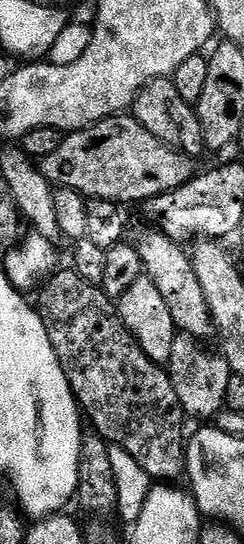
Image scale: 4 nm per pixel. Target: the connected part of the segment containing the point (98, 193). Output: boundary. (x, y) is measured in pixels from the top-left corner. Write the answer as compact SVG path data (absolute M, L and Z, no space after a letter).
M120 114L91 124L79 132L64 135L57 150L53 150L53 154L41 161L41 171L44 178L55 188L72 188L88 198L116 200L118 204L127 206L130 205L130 200L142 202L163 192L171 192L182 184L188 184L197 172L197 168L191 164L194 163L182 152L153 138L153 134L149 134L149 130L145 130L145 126L141 126L141 122L137 122L134 115Z

